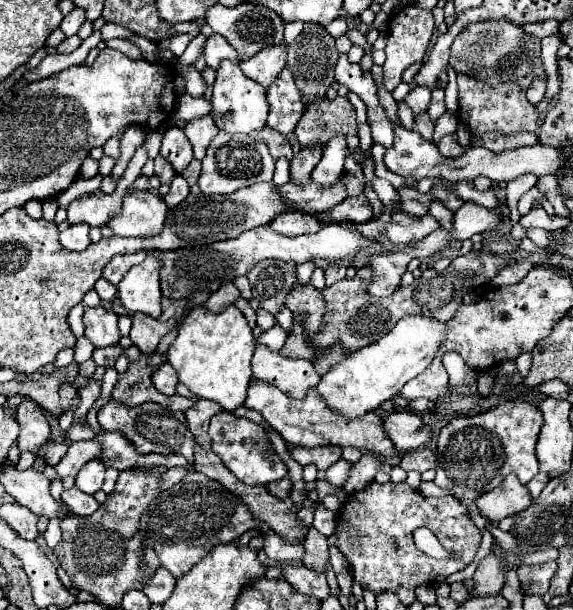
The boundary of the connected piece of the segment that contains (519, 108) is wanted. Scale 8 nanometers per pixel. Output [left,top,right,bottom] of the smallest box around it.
[458,73,540,135]

